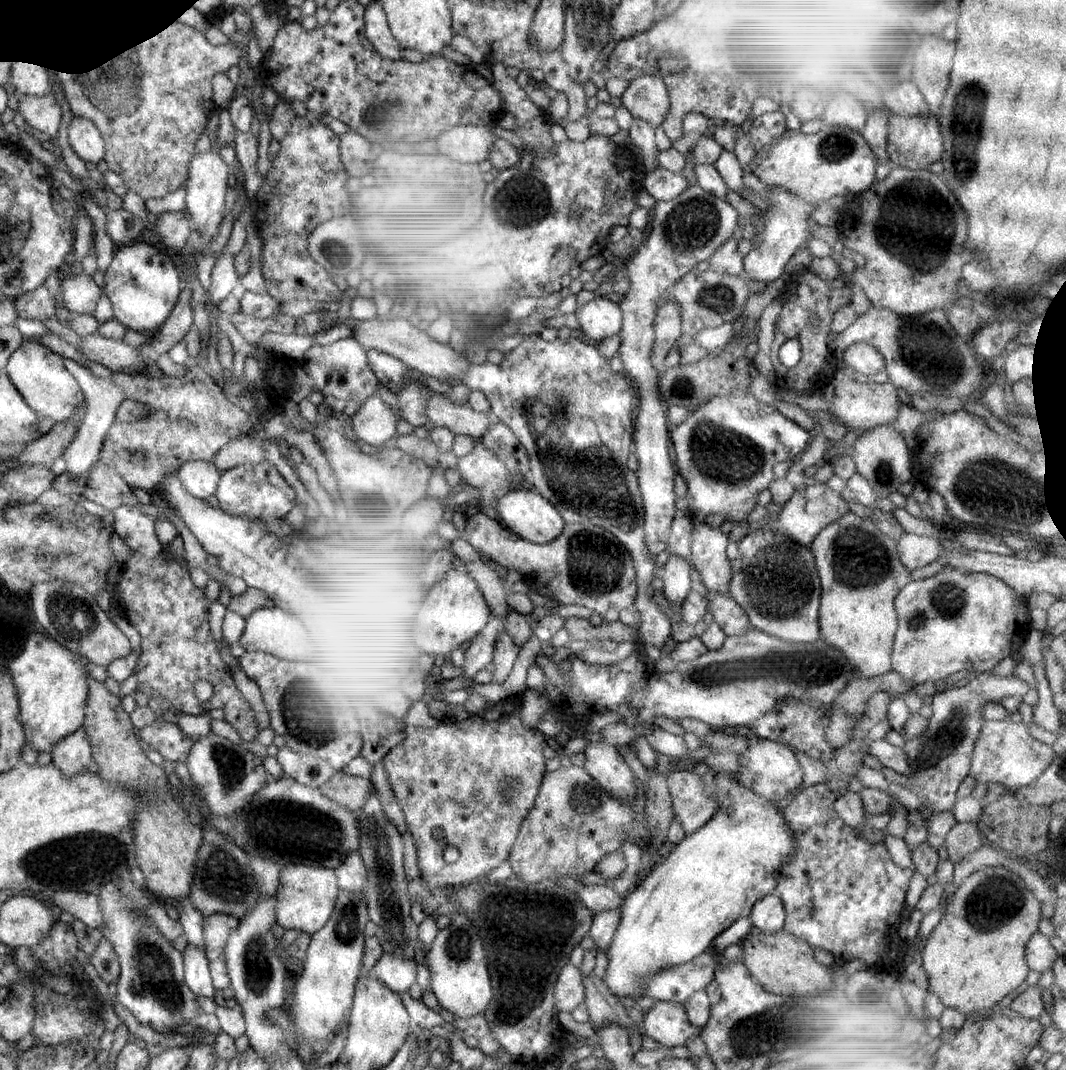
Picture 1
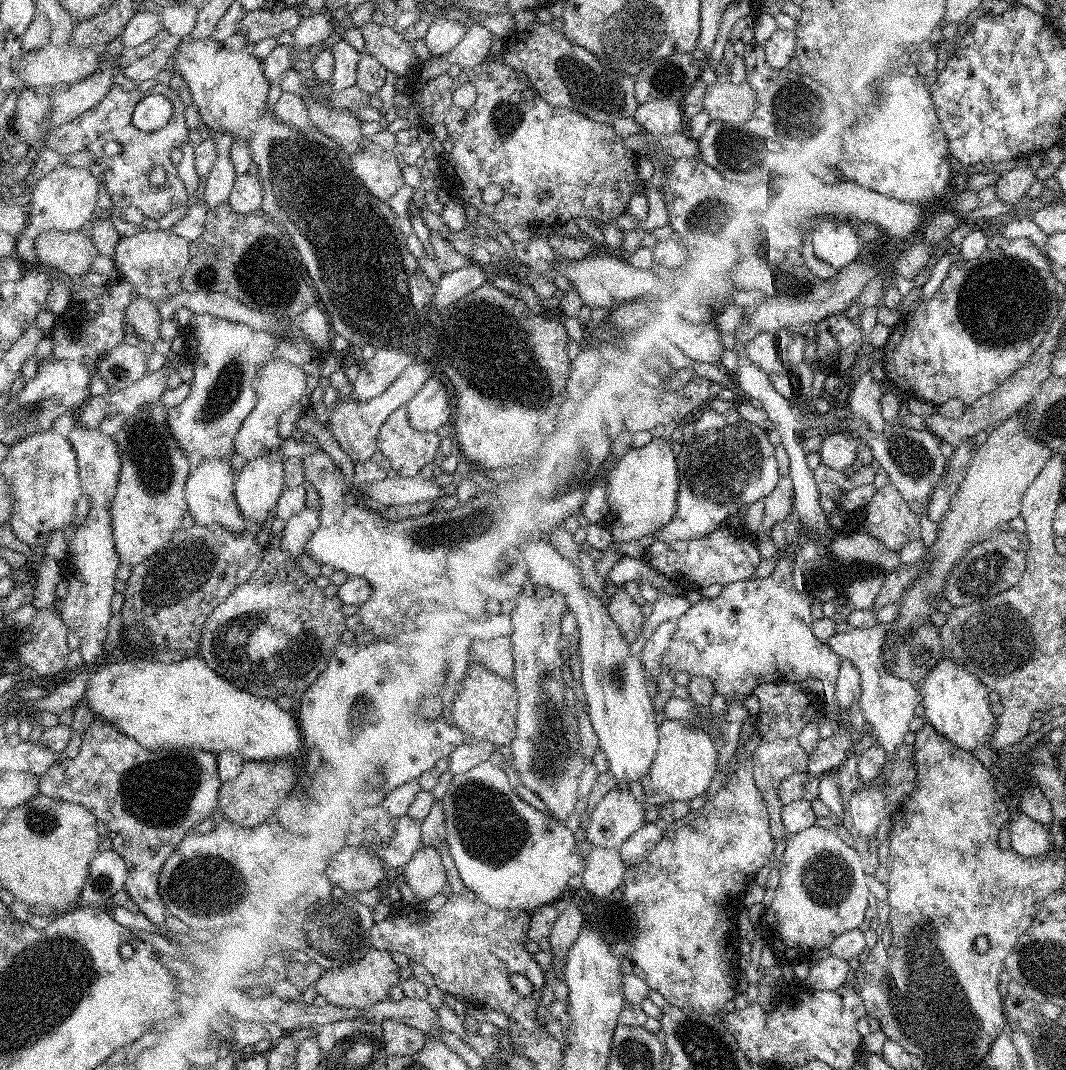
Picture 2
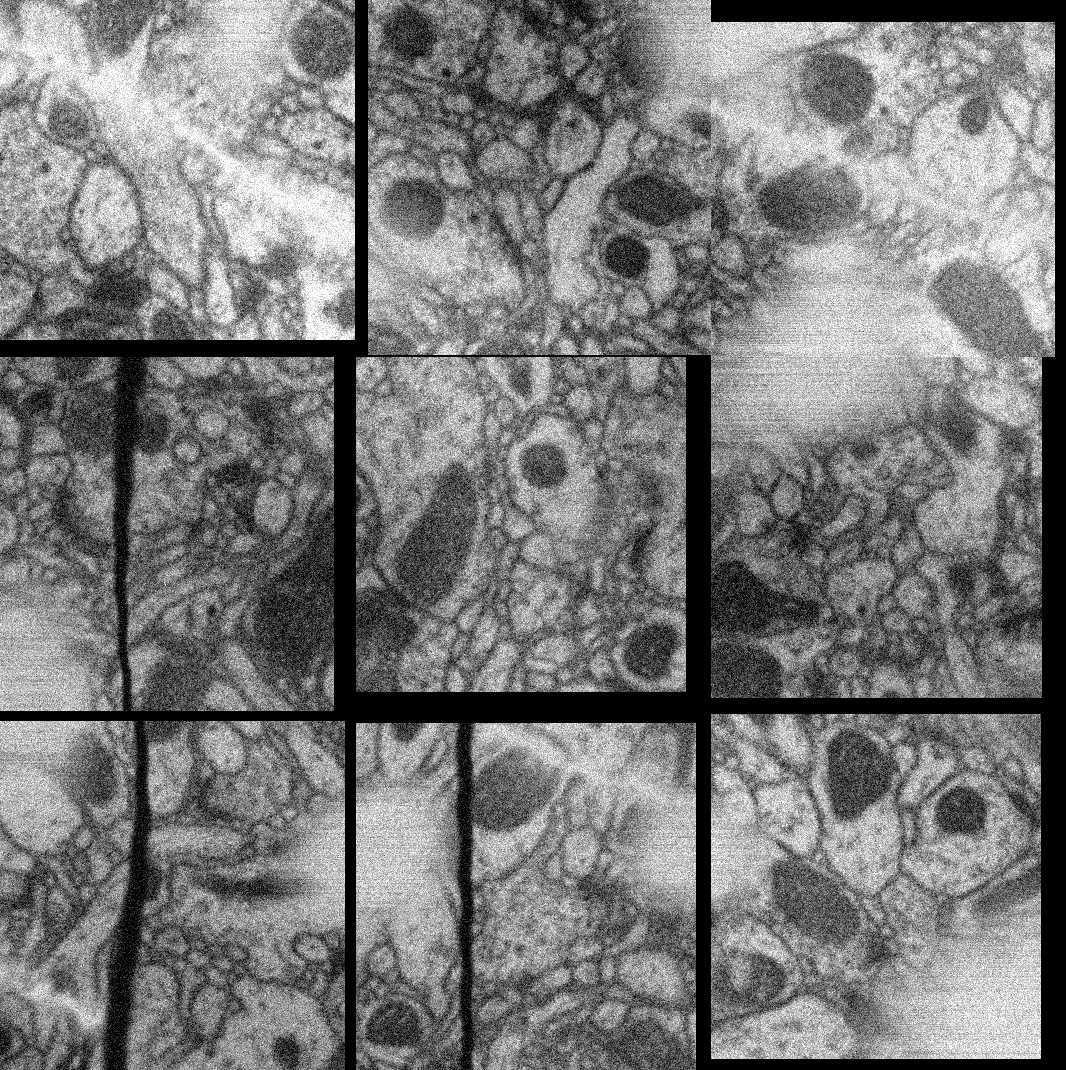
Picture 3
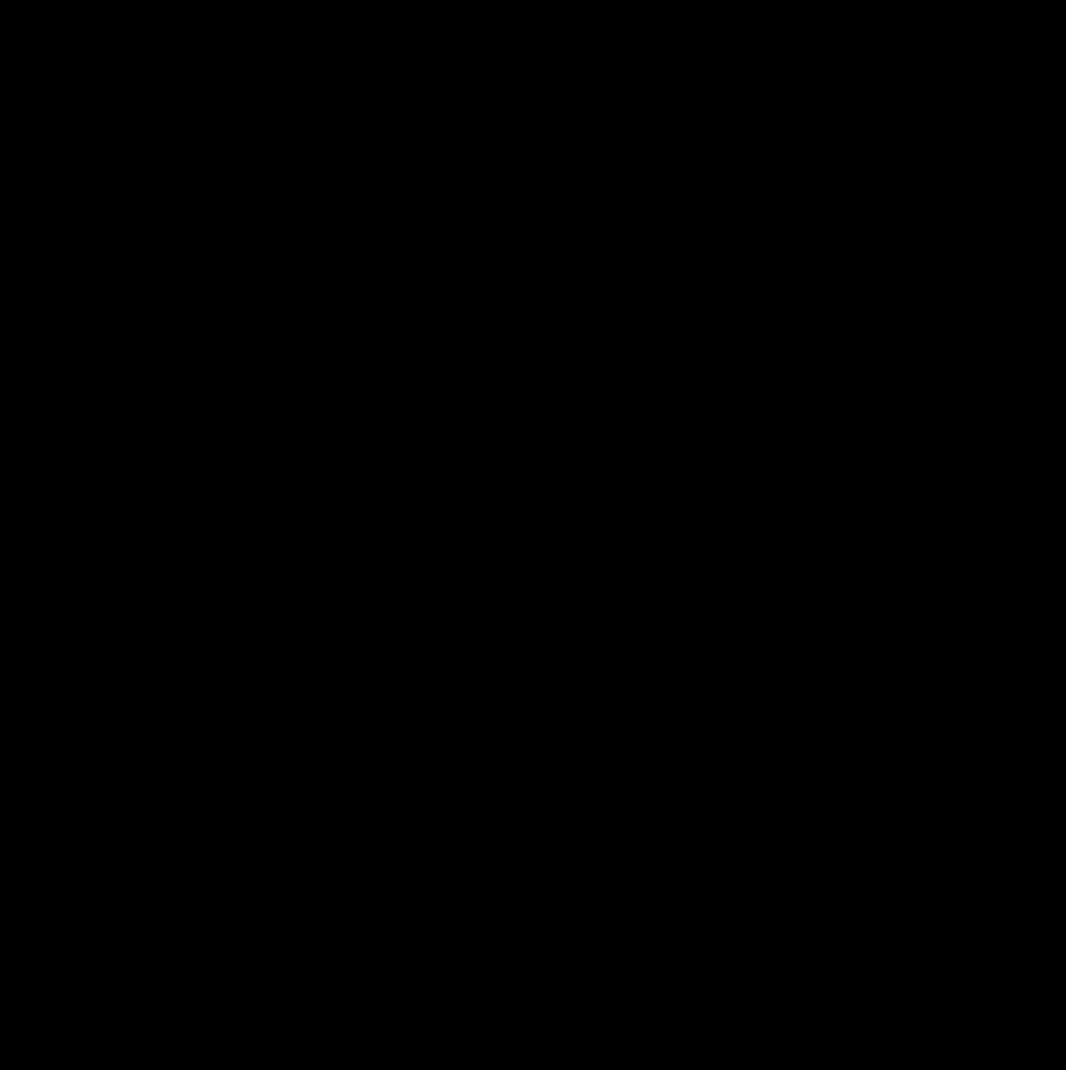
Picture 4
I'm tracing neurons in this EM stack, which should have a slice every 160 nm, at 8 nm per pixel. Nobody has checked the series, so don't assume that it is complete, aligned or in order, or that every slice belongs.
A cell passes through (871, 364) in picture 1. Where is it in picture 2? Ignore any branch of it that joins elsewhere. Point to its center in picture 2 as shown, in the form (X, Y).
(154, 261)

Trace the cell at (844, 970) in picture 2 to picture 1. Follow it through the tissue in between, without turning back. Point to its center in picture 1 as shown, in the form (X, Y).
(164, 1067)

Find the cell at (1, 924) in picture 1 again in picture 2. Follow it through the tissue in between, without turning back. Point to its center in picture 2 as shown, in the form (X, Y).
(1030, 838)

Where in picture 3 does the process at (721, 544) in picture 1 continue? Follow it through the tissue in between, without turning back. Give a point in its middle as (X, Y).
(739, 812)

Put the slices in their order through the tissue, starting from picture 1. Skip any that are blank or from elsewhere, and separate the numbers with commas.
1, 3, 2

